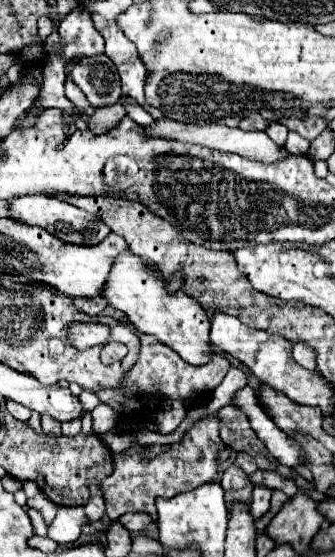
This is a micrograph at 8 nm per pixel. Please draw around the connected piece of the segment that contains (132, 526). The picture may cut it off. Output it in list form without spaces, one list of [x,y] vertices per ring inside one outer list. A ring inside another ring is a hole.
[[[126,512],[124,516],[120,516],[120,522],[132,534],[138,534],[138,532],[142,532],[152,522],[152,516],[146,514],[146,512]]]

